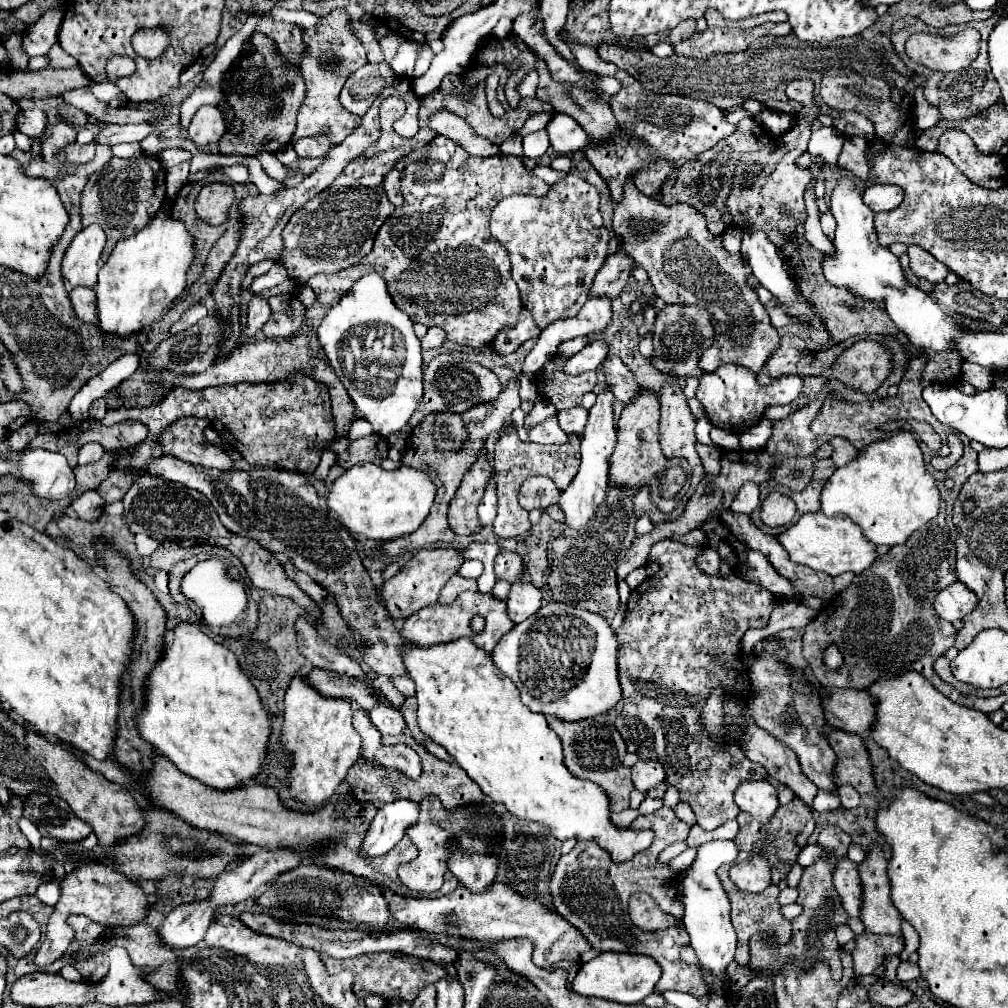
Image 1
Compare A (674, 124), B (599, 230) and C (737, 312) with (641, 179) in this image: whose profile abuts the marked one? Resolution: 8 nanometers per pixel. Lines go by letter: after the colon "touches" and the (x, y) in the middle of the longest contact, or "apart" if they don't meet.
A: touches (652, 164)
B: apart
C: touches (642, 191)

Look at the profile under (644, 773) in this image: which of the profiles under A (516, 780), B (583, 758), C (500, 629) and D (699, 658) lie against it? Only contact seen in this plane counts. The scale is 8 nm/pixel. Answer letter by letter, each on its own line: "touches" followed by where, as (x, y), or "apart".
A: apart
B: touches (631, 778)
C: apart
D: touches (663, 767)

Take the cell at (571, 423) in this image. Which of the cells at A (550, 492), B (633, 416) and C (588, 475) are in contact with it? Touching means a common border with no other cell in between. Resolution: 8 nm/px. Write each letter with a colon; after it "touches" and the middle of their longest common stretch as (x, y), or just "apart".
A: apart
B: apart
C: touches (586, 422)

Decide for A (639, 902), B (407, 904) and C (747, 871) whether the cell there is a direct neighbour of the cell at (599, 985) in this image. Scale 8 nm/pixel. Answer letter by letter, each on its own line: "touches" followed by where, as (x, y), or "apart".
A: apart
B: touches (591, 959)
C: apart

